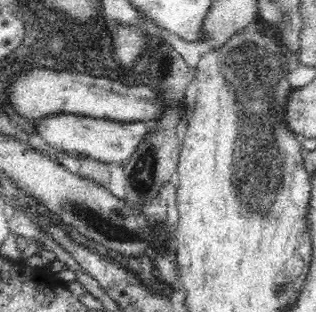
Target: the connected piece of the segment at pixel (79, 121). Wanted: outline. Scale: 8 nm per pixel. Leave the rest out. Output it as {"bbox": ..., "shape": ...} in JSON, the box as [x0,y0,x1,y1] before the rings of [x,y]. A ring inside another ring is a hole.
{"bbox":[35,112,148,165],"shape":[[[61,112],[45,116],[41,123],[37,123],[35,131],[45,141],[44,147],[60,146],[64,152],[72,155],[85,155],[99,162],[123,165],[143,143],[148,127],[144,121],[118,122]]]}

